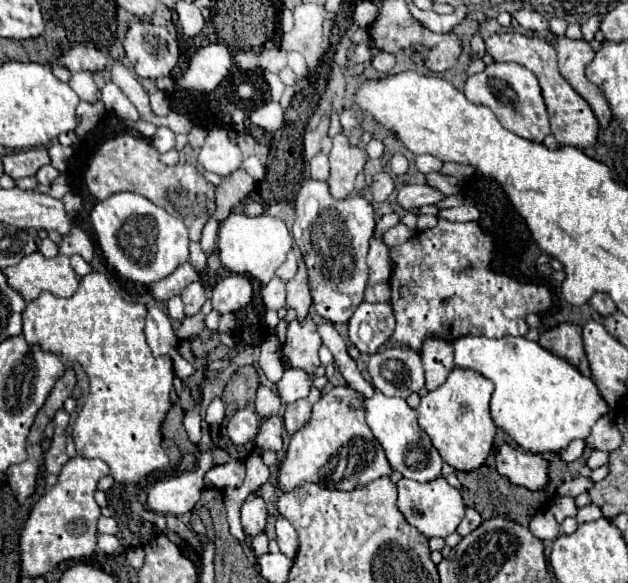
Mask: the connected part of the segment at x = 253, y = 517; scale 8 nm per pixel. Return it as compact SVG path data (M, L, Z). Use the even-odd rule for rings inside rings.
M262 497L242 505L242 527L250 537L256 537L266 529L266 503Z

